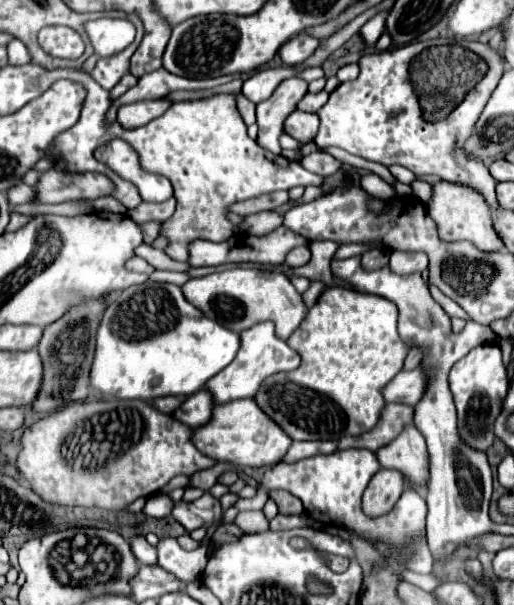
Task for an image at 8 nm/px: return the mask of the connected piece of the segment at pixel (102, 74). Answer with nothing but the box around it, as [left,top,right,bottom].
[91,16,143,90]

